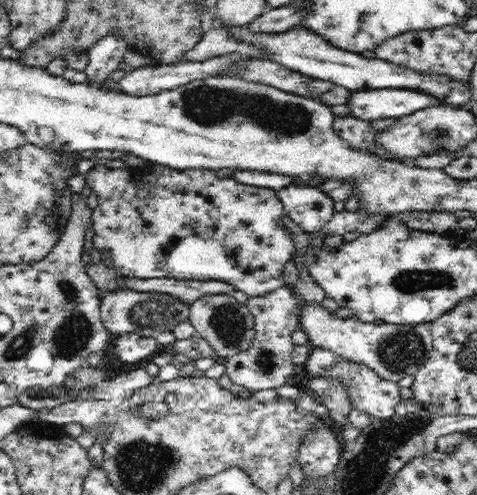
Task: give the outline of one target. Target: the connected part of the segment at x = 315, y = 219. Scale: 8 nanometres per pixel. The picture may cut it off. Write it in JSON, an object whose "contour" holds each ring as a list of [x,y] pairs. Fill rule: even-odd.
{"contour":[[[289,182],[288,186],[277,191],[278,196],[283,204],[285,213],[296,224],[300,225],[300,229],[304,229],[309,233],[323,233],[324,228],[328,226],[328,222],[332,220],[336,212],[334,206],[334,197],[330,193],[326,193],[321,185],[312,186],[310,182]]]}

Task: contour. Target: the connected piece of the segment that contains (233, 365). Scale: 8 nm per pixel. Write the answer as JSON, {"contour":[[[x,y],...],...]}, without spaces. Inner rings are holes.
{"contour":[[[283,286],[273,294],[263,298],[250,298],[249,311],[254,315],[254,338],[246,350],[226,360],[226,374],[233,383],[244,385],[253,392],[260,390],[280,390],[290,384],[294,376],[294,351],[297,344],[292,336],[299,329],[298,304],[291,288]]]}

